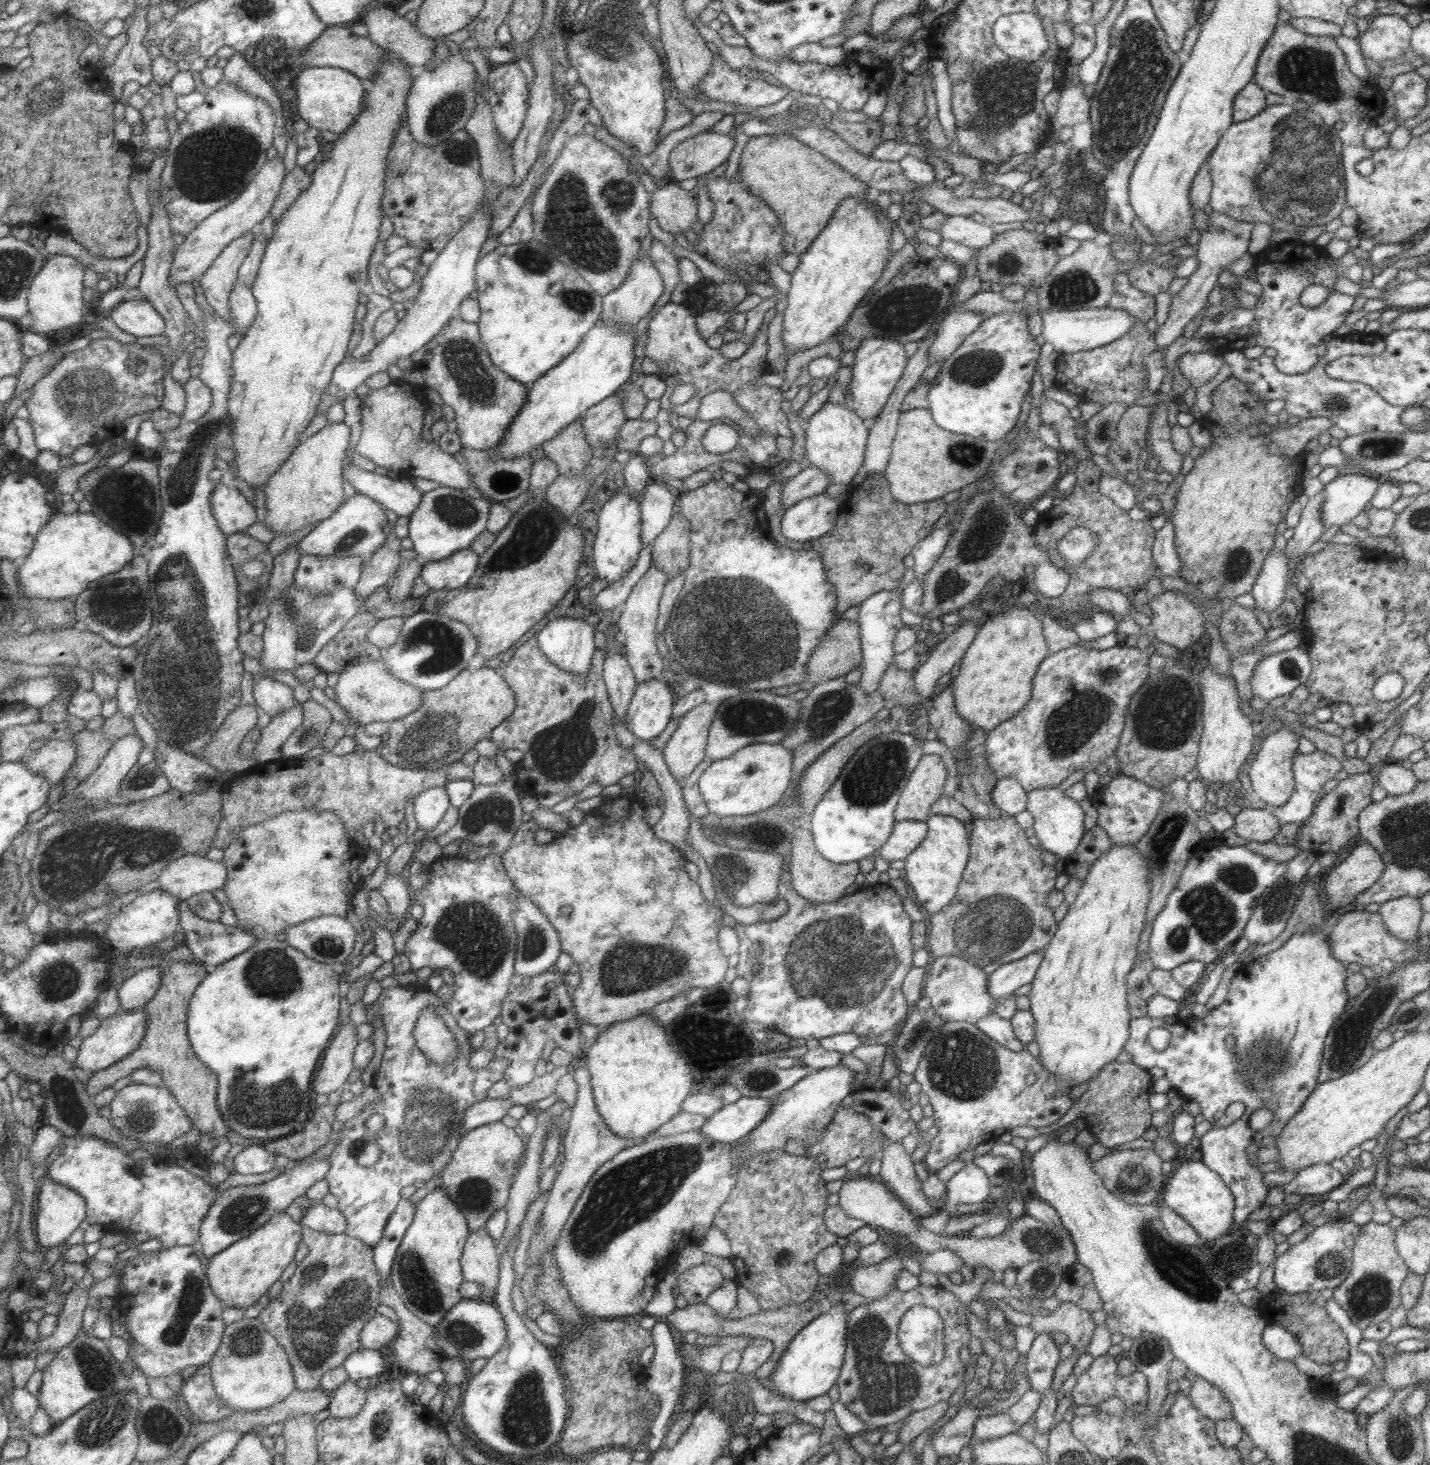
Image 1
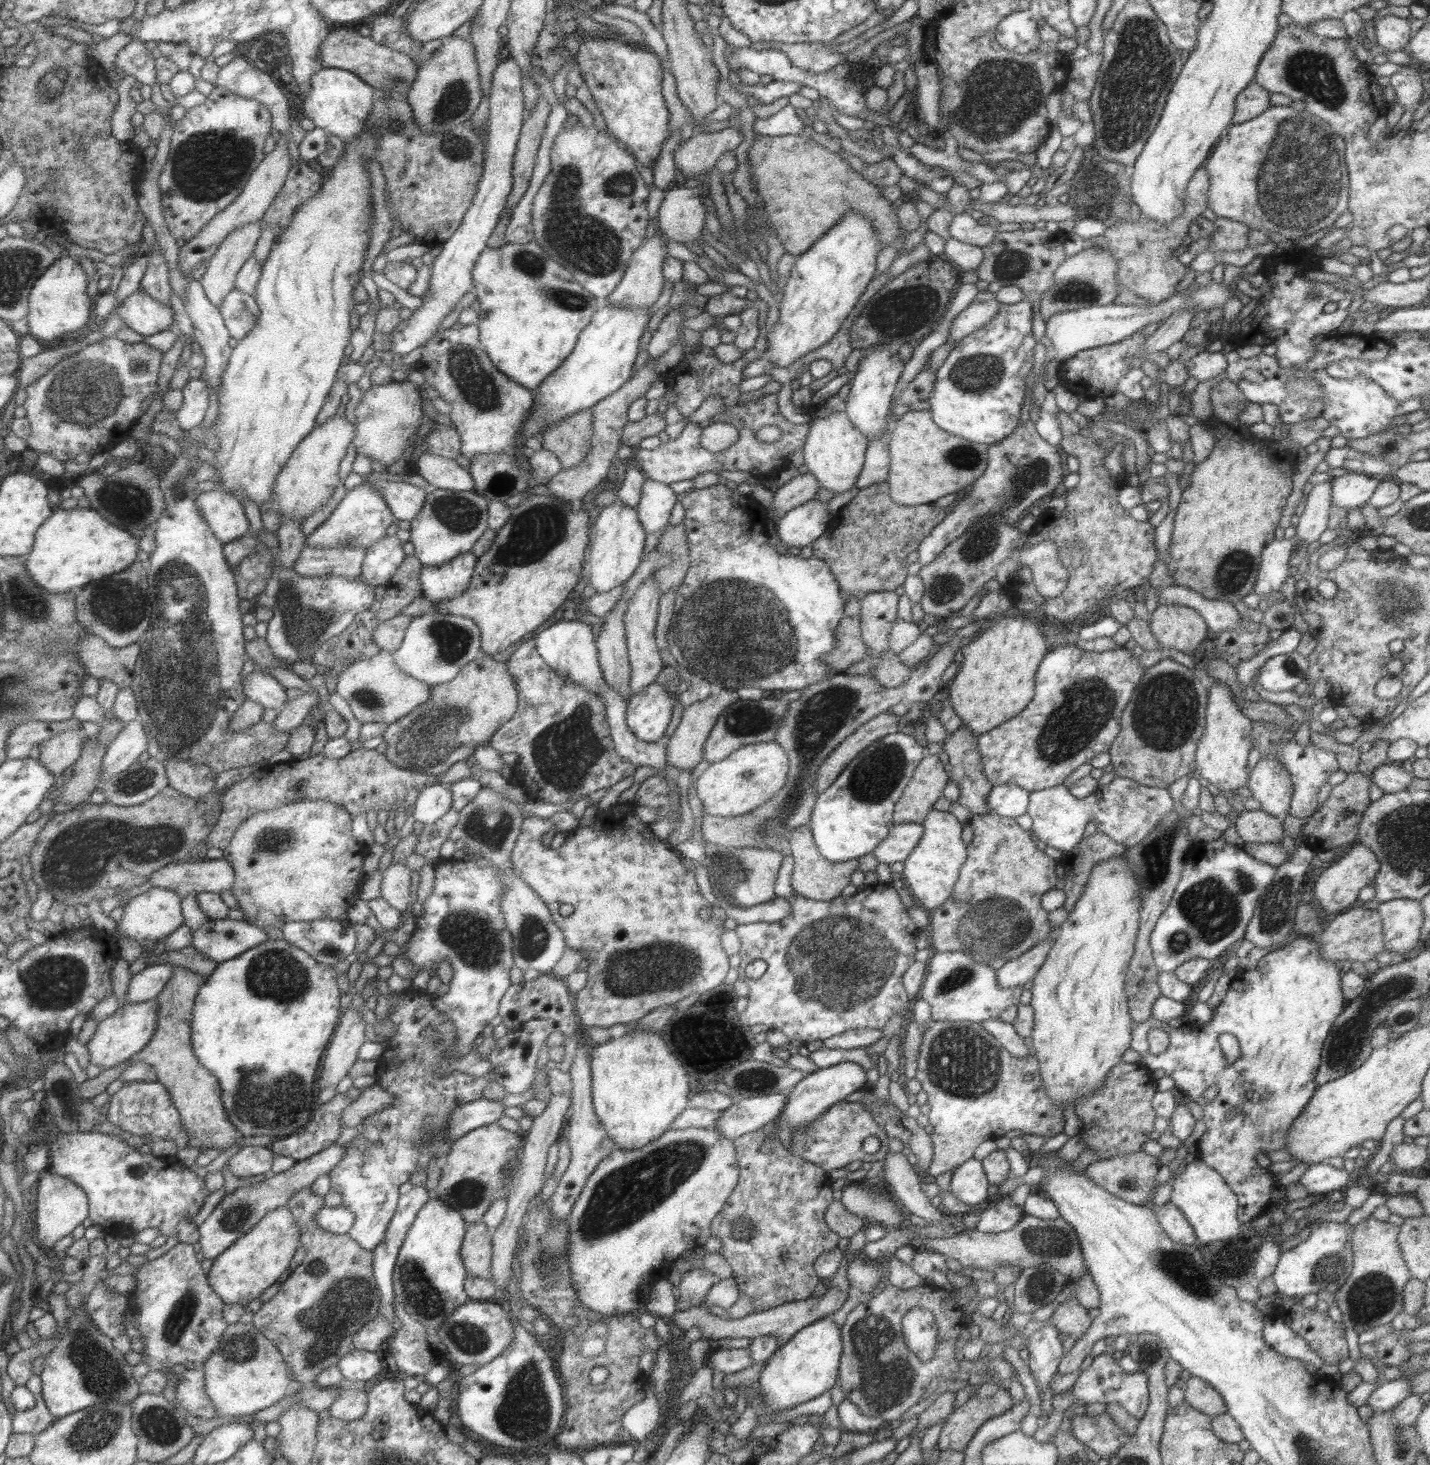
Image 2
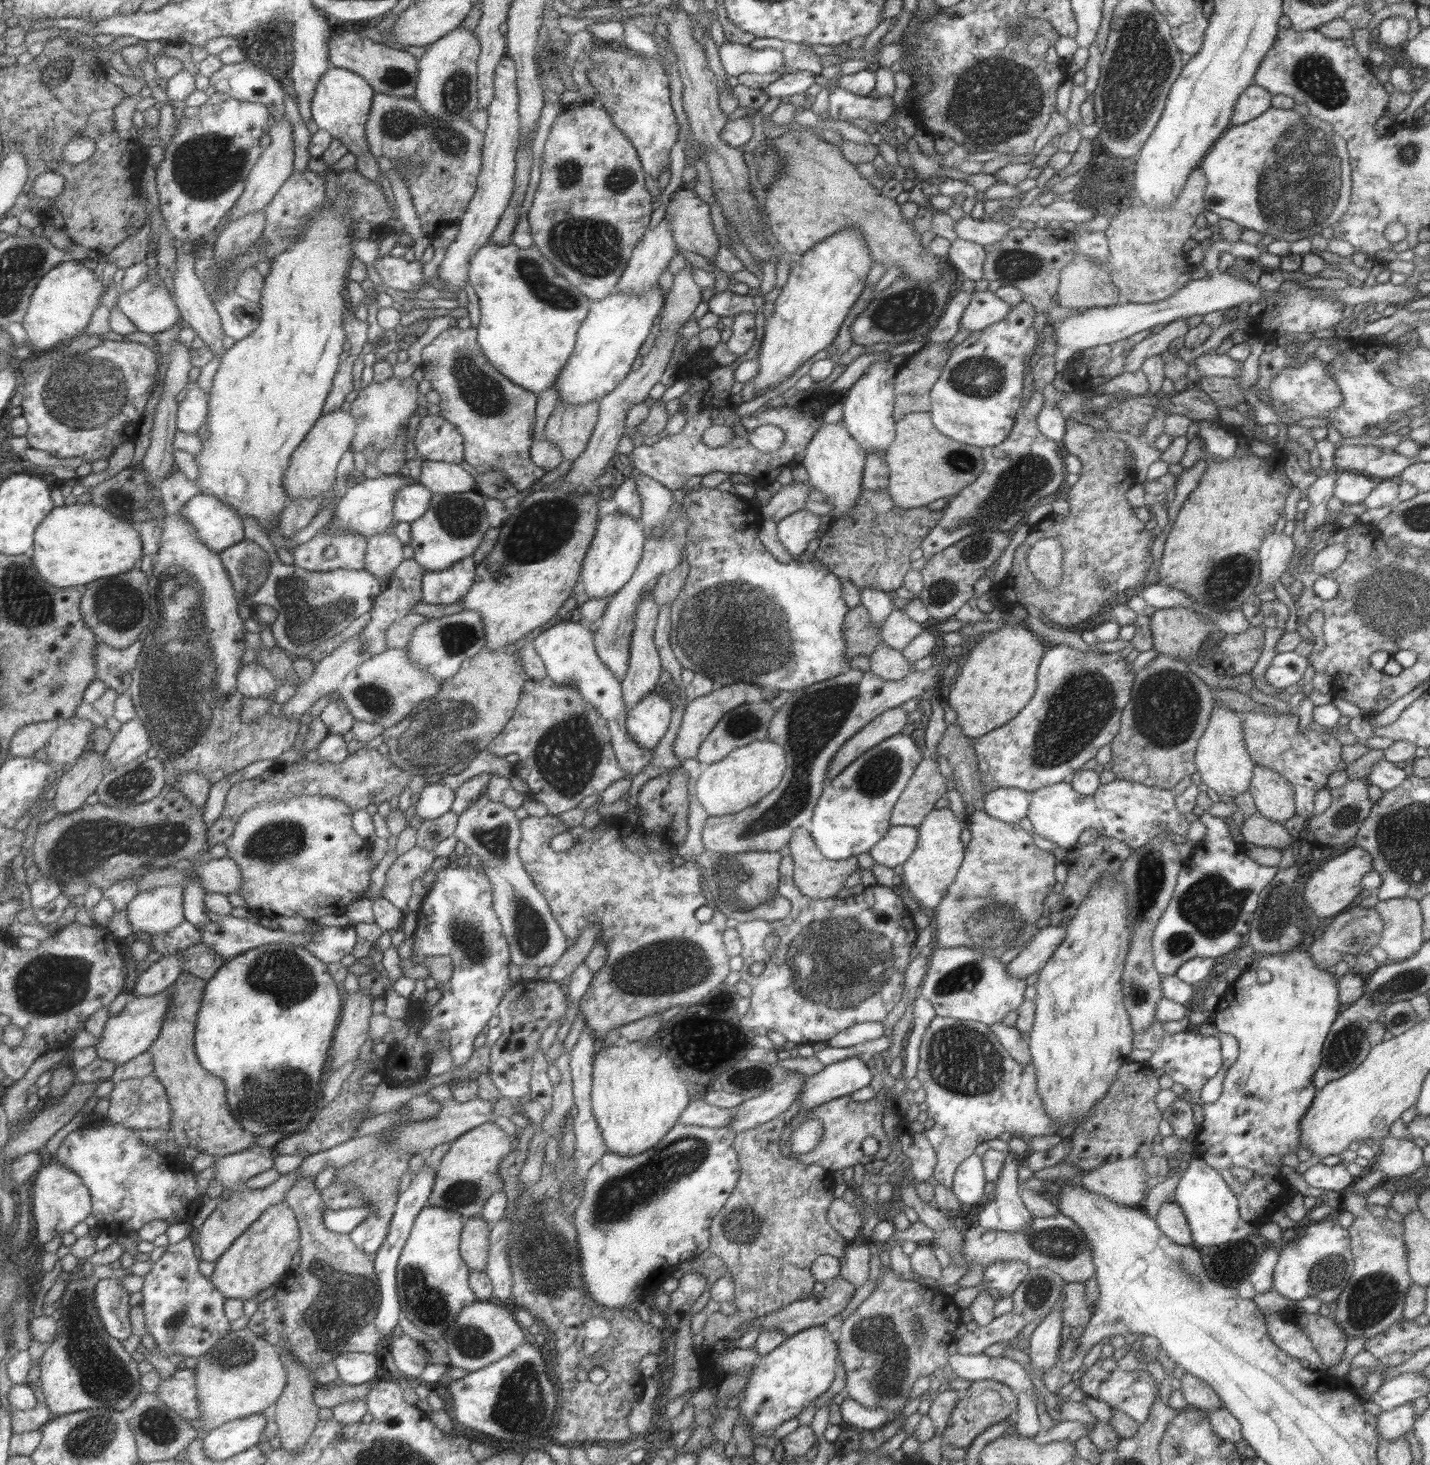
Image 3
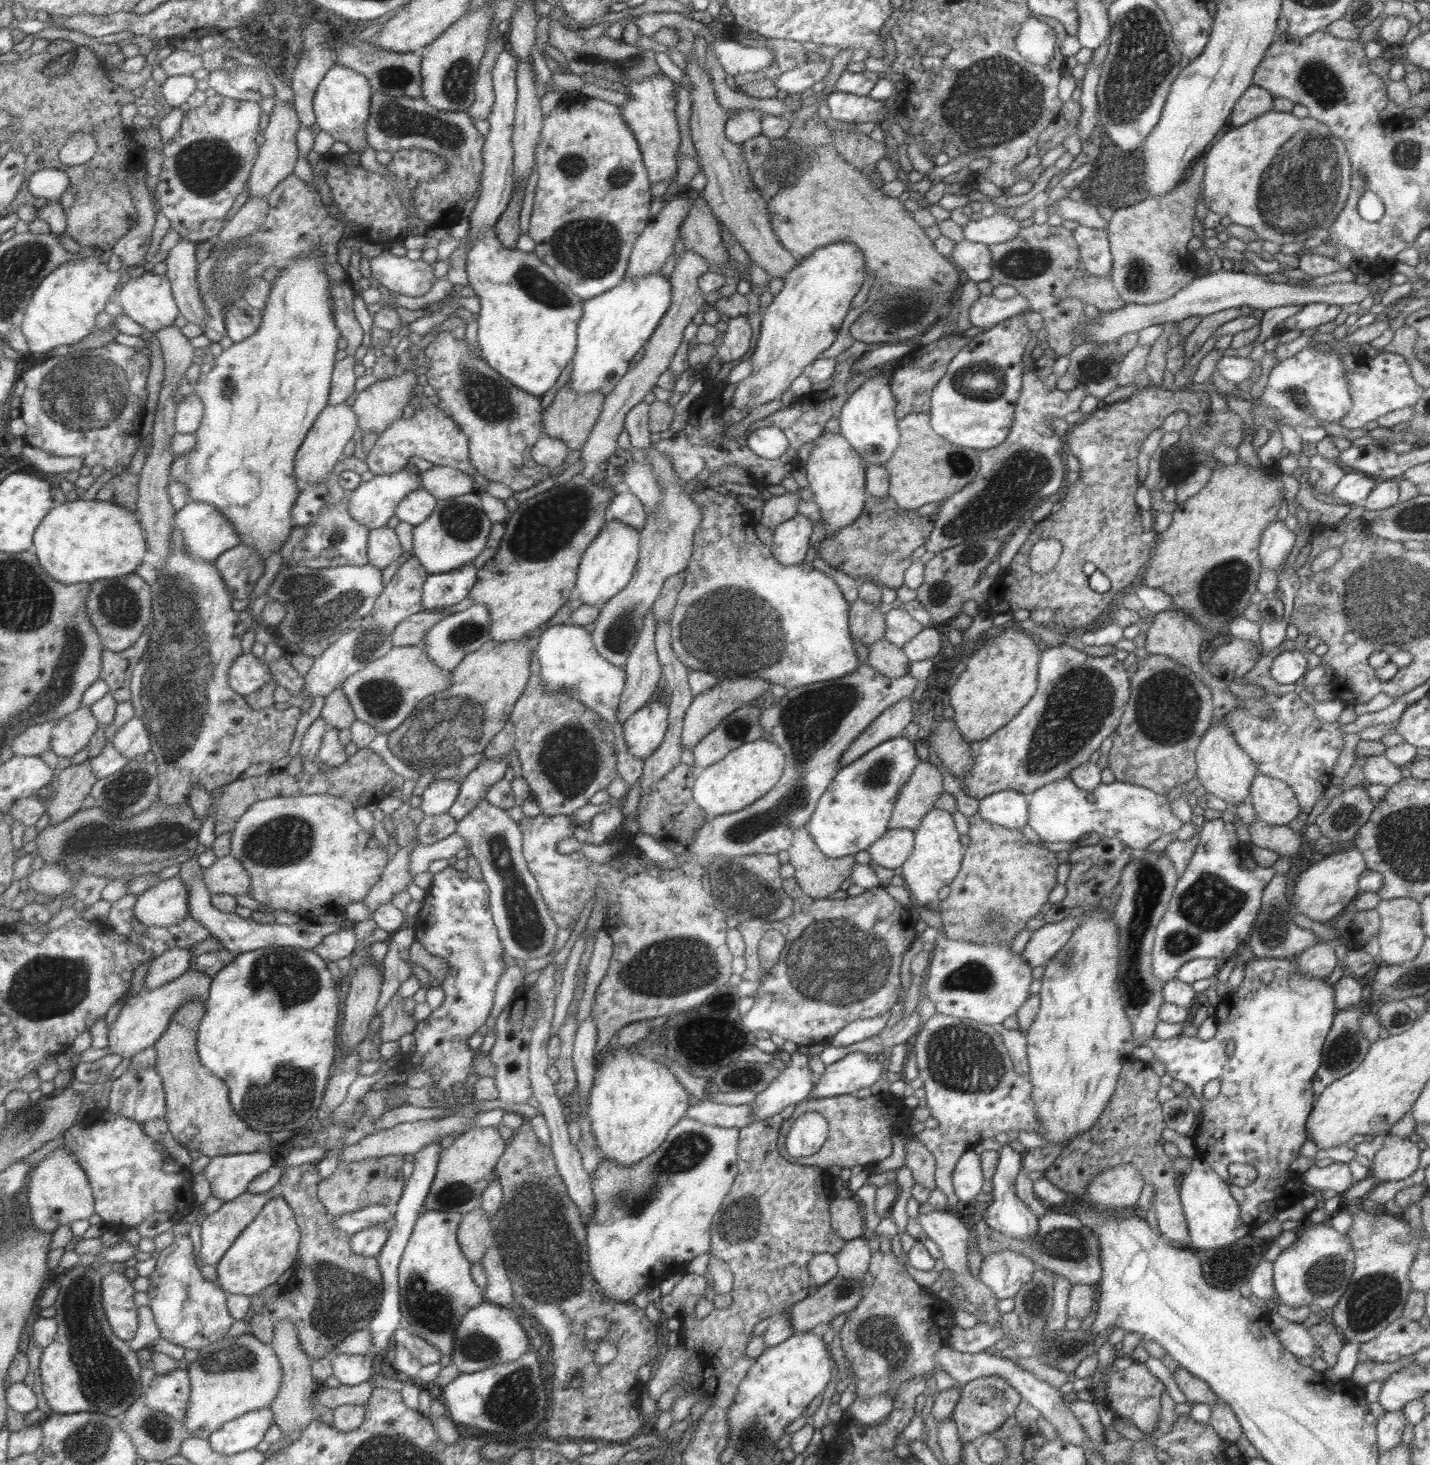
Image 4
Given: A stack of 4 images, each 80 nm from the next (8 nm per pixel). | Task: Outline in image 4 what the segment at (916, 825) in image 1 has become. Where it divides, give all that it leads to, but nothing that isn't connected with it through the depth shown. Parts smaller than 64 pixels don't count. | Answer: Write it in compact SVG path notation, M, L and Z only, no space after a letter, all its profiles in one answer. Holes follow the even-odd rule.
M906 828L887 829L871 846L867 847L870 860L883 868L901 866L911 854L914 831Z

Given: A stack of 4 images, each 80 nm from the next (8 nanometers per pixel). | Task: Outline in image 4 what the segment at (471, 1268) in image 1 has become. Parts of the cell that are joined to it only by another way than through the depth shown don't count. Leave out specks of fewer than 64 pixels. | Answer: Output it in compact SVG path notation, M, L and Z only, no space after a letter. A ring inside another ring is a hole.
M481 1208L470 1210L462 1215L460 1226L456 1232L460 1250L469 1262L475 1264L481 1262L485 1252L485 1236L489 1234L489 1221Z

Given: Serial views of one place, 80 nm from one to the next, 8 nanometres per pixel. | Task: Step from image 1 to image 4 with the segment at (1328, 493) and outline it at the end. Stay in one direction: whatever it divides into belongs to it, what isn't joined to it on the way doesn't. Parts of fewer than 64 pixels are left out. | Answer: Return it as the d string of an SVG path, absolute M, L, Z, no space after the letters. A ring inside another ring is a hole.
M1359 471L1347 472L1338 480L1331 493L1340 502L1348 505L1361 505L1369 492L1374 489L1377 481Z

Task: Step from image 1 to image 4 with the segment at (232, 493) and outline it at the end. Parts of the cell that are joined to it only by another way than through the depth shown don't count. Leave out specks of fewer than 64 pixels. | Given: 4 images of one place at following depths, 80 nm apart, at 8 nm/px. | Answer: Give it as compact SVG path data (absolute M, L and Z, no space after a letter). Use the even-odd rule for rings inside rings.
M189 499L187 504L176 514L176 530L180 530L185 540L185 550L203 562L217 562L221 554L241 545L241 536L233 522L225 518L221 511L208 502Z

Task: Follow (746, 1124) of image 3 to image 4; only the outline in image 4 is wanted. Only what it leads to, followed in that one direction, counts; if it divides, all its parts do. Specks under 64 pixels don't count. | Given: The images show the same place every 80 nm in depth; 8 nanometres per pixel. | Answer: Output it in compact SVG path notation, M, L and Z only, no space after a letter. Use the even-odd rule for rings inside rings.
M795 1051L790 1058L785 1069L750 1102L753 1121L779 1114L785 1106L796 1105L812 1092L816 1077L807 1066L807 1055Z

